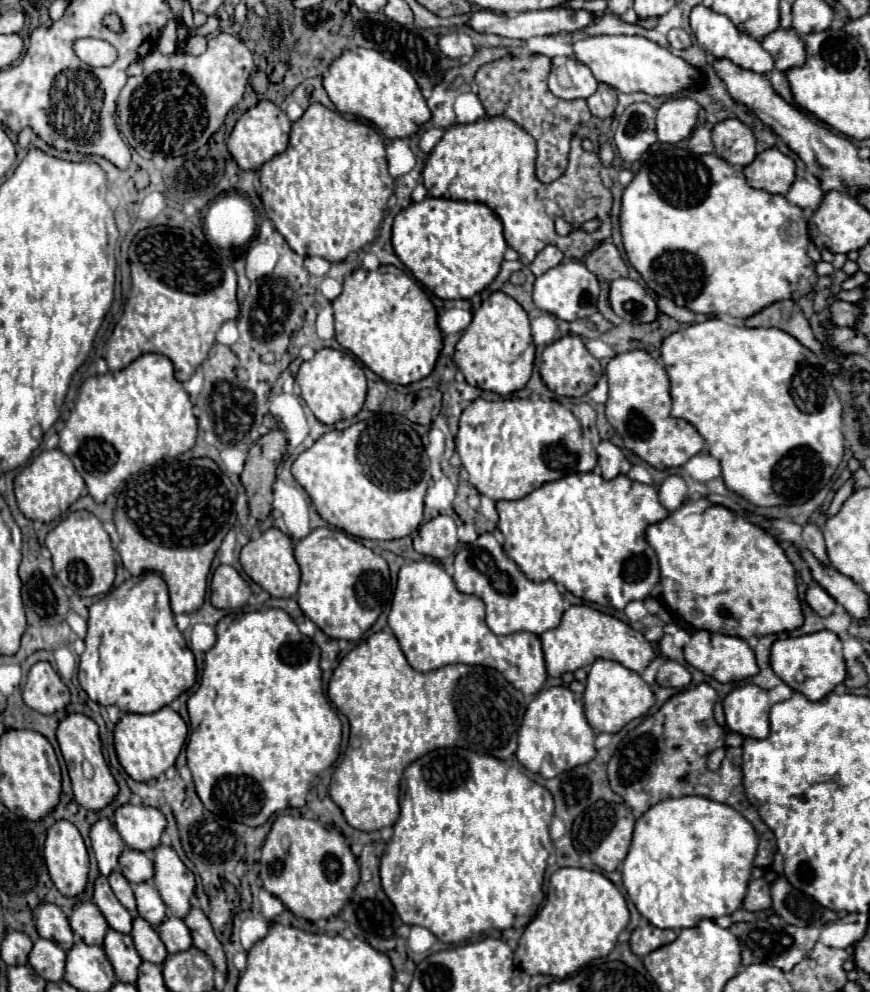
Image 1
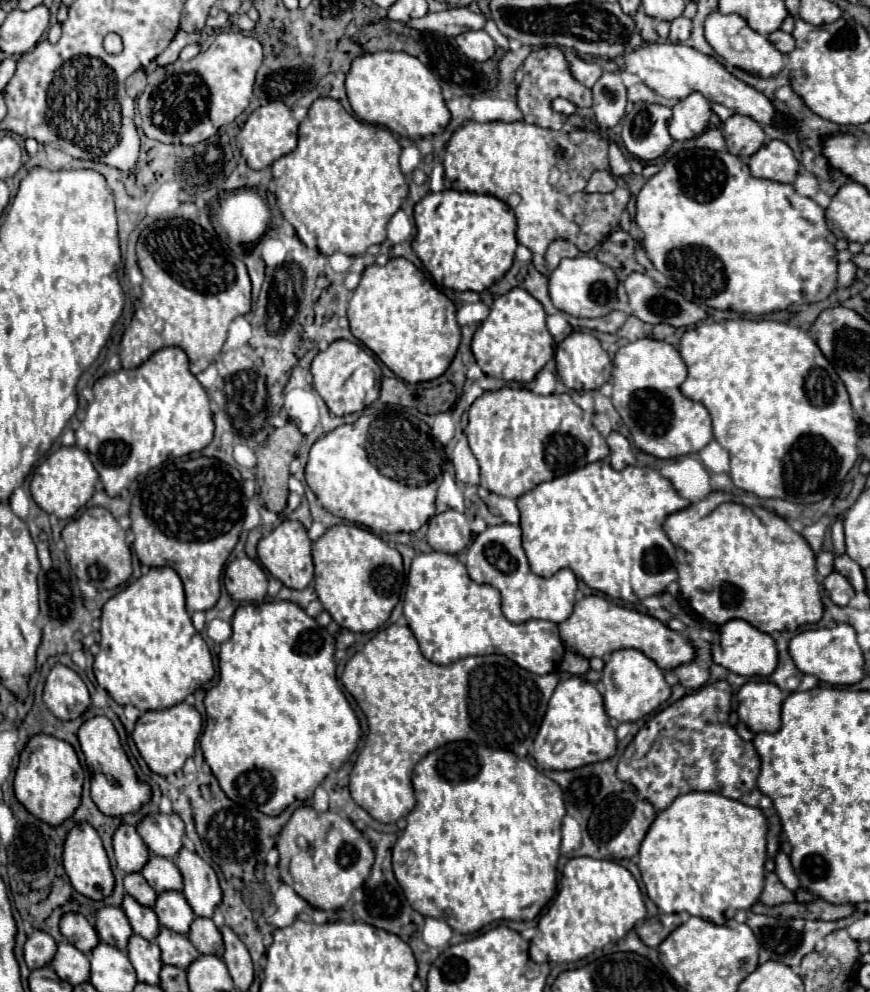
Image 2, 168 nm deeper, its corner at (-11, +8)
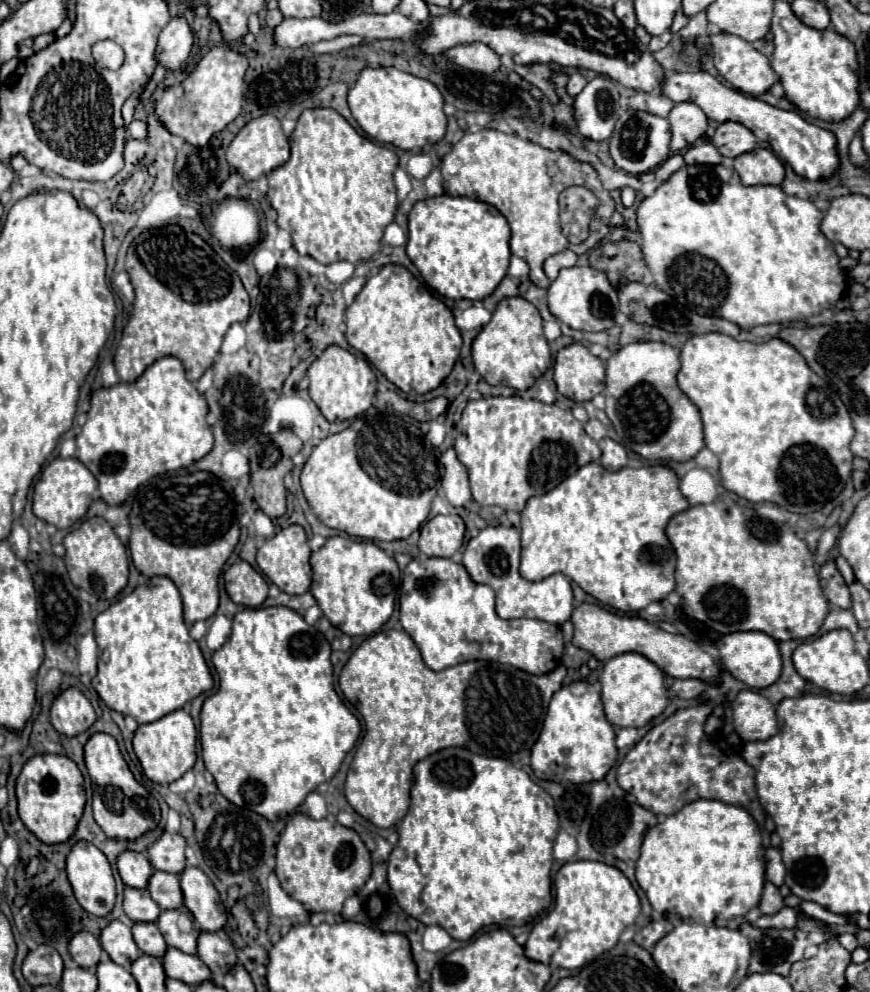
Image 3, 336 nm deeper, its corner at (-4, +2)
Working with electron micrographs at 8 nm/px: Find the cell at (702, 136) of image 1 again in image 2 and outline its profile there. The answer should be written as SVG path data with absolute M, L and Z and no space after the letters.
M716 127L706 129L706 131L696 139L696 145L702 147L702 149L722 151L722 149L724 149L724 137L722 137L722 131L716 129Z

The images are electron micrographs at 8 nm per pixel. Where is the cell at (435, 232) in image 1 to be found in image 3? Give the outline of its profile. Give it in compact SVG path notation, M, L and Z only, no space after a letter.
M439 195L417 201L408 215L407 255L425 283L449 299L481 301L489 297L507 273L509 223L489 203Z

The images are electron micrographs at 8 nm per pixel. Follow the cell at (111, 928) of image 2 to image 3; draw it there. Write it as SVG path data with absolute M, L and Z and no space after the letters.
M111 921L103 929L99 941L101 941L105 953L109 955L109 959L125 969L129 969L131 963L141 955L139 947L135 947L135 941L131 935L131 925L123 923L123 921Z

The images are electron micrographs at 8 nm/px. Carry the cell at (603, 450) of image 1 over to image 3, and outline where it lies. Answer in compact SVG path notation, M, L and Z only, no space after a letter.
M605 437L599 441L599 447L601 447L601 465L609 471L619 471L621 467L627 465L627 451L621 443Z

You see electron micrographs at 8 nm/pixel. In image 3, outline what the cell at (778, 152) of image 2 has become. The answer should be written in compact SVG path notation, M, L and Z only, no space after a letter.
M757 147L747 155L735 157L733 169L739 173L743 185L781 185L785 177L783 163L765 147Z

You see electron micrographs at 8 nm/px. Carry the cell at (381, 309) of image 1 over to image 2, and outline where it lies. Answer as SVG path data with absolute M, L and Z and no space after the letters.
M398 257L384 267L370 265L352 293L348 301L352 335L374 351L400 379L422 383L440 377L448 369L460 345L456 307L414 263Z

